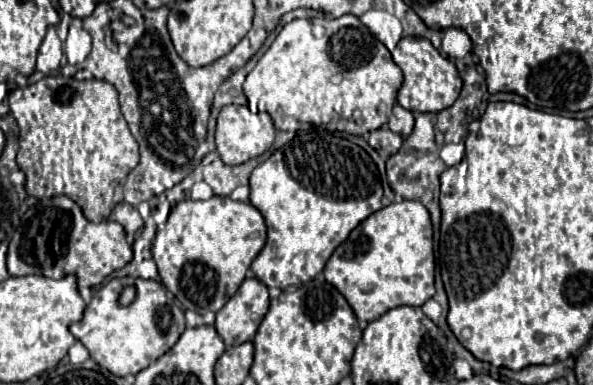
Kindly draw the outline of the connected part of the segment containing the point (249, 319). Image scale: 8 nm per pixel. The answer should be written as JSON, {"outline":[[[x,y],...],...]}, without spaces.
{"outline":[[[257,278],[245,280],[237,294],[217,312],[215,328],[225,346],[239,346],[253,340],[269,308],[267,286]]]}

